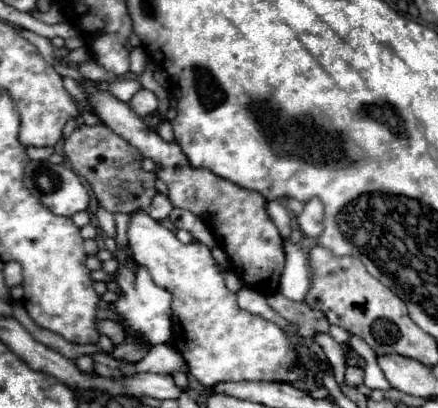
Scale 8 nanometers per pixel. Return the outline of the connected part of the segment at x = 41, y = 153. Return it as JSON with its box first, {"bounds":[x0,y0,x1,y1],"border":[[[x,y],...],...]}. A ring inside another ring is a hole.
{"bounds":[27,147,55,161],"border":[[[29,147],[29,149],[27,149],[27,155],[29,155],[31,159],[35,159],[35,161],[47,161],[53,151],[55,151],[53,147],[37,147],[37,149],[35,149],[35,147]]]}

